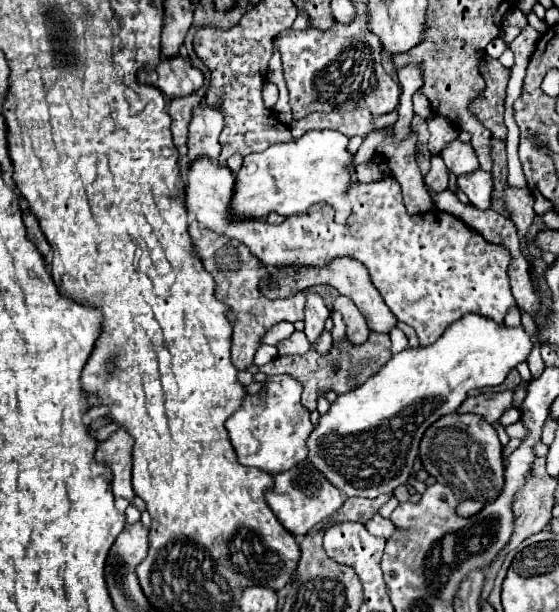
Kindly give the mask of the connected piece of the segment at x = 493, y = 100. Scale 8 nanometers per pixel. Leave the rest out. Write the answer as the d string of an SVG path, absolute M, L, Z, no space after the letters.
M486 56L480 70L486 80L486 88L478 98L474 98L474 102L470 102L470 112L492 132L494 138L504 140L504 98L510 80L510 68L504 68L498 60Z

